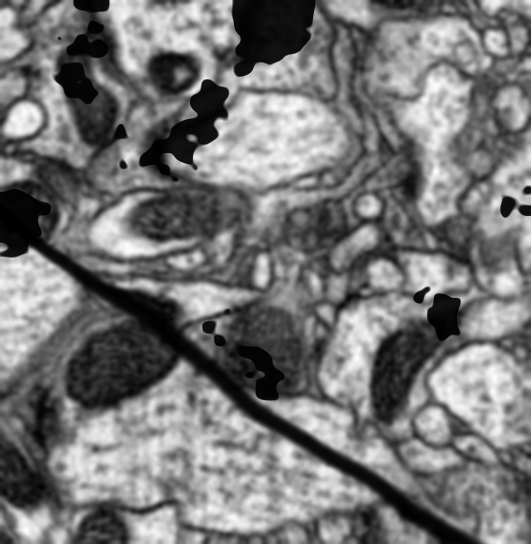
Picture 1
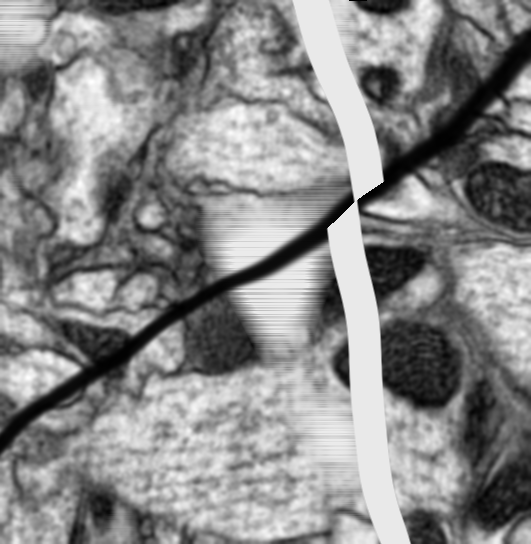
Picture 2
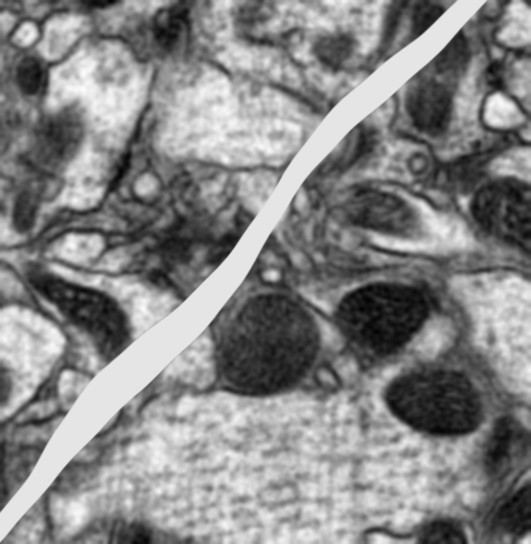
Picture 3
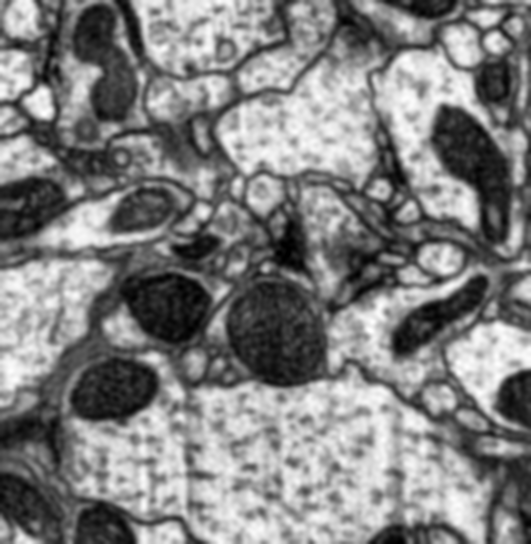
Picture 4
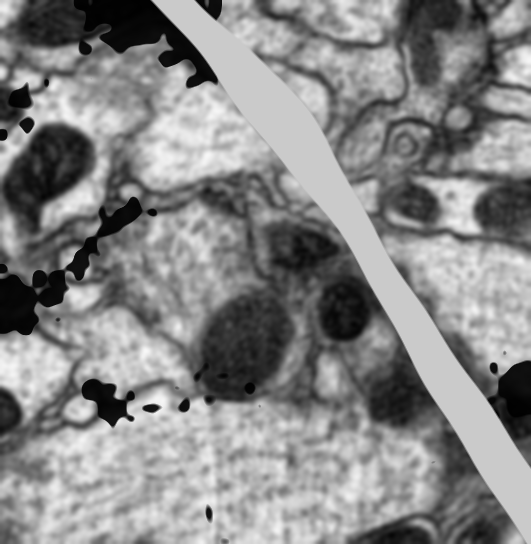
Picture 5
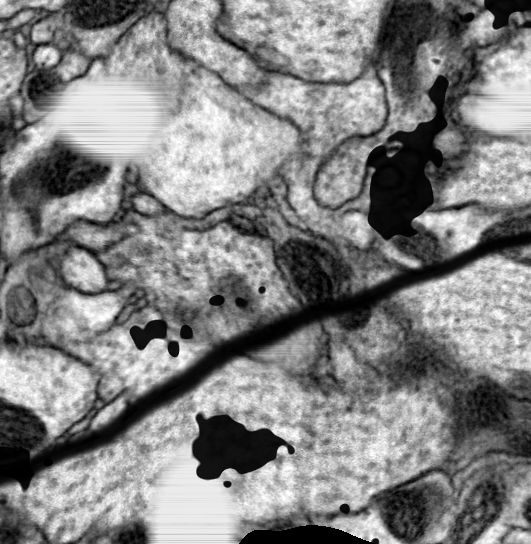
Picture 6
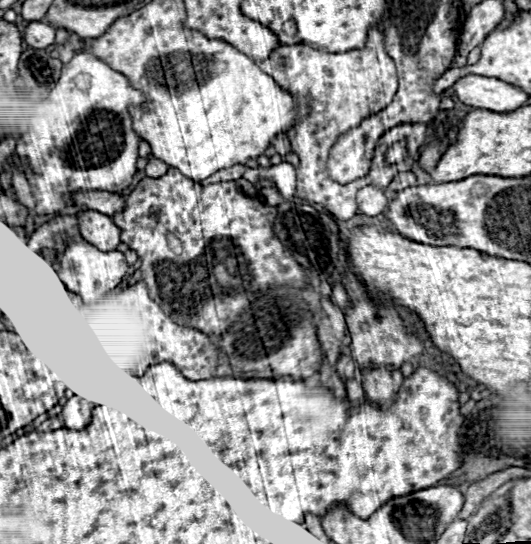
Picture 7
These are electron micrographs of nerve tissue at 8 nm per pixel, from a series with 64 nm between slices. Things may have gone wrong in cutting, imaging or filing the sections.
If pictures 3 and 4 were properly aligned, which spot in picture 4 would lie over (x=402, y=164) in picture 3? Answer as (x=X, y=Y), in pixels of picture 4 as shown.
(x=135, y=157)

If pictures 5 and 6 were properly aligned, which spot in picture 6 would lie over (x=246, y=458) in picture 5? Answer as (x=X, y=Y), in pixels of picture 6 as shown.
(x=251, y=422)

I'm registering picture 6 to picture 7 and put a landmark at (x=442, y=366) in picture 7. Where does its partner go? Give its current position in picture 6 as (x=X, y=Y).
(x=418, y=360)

